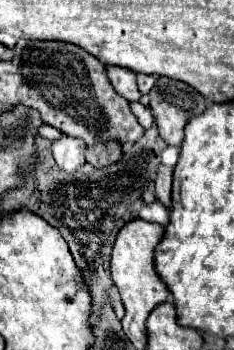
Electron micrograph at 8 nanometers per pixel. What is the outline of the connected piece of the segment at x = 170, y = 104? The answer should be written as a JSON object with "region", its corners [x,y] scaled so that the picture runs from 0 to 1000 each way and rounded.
{"region":[[[675,223],[641,269],[641,303],[667,331],[684,394],[709,411],[769,417],[795,349],[863,326],[880,297],[880,280],[821,246],[726,223]]]}

